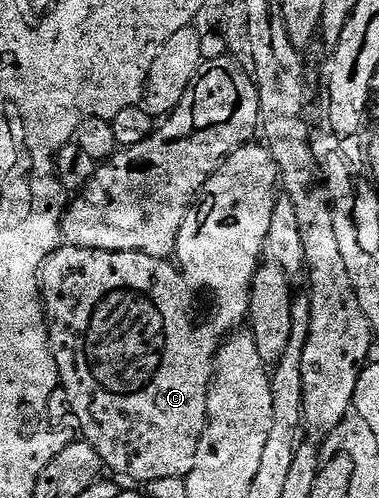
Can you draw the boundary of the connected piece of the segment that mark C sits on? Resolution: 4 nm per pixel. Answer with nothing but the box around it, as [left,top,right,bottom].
[39,142,281,482]

